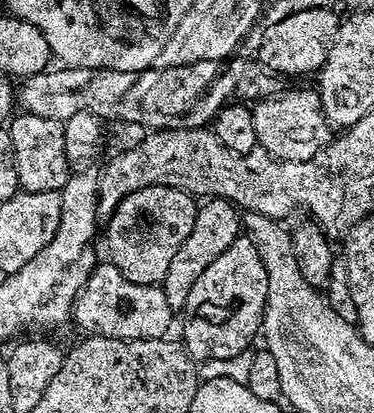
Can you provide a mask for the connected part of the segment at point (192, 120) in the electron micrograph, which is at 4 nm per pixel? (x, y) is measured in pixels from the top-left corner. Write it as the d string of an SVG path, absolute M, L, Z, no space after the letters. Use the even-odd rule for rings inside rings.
M229 57L227 59L211 59L210 61L198 61L197 63L187 63L184 67L161 67L155 71L137 71L131 75L126 71L105 71L103 69L97 69L94 67L56 67L49 69L45 72L41 72L39 76L31 76L25 83L26 85L21 88L18 87L16 91L17 104L25 112L34 116L48 117L50 121L58 121L59 123L65 123L68 118L73 117L74 113L80 113L82 111L89 111L90 113L98 116L102 121L108 121L108 119L121 119L124 123L133 123L136 127L144 127L143 129L171 129L174 127L203 127L207 128L209 124L216 118L216 114L224 108L227 103L233 102L234 96L240 101L259 101L261 99L269 98L281 90L282 79L281 76L271 72L263 63L252 59L240 59L241 57Z

